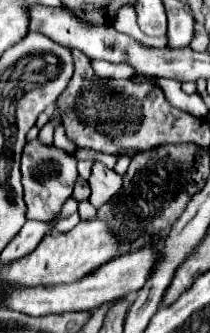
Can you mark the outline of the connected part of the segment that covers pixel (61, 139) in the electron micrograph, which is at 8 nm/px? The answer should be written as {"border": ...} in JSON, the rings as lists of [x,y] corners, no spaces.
{"border":[[[60,124],[58,129],[56,129],[54,132],[53,144],[56,145],[56,147],[60,147],[60,149],[68,151],[68,153],[77,153],[76,146],[67,138],[65,129],[62,124]]]}

